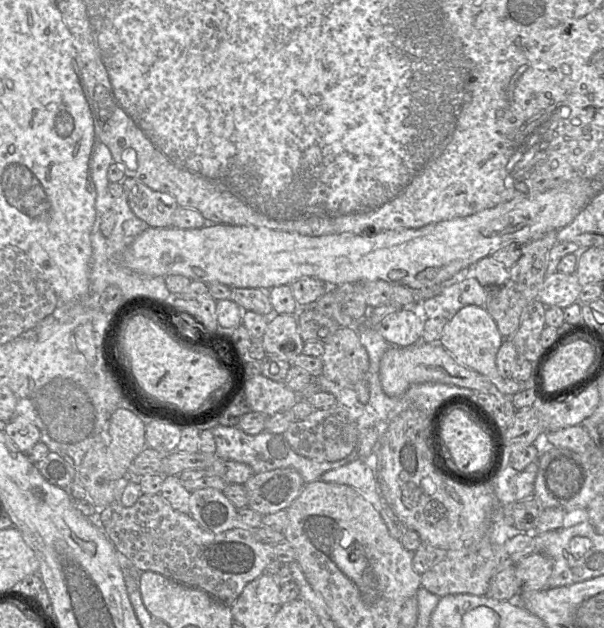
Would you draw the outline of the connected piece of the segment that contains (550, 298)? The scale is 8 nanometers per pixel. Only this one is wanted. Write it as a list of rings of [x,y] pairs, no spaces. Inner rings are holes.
[[[555,272],[544,279],[537,300],[565,309],[578,302],[581,285],[574,274]]]

